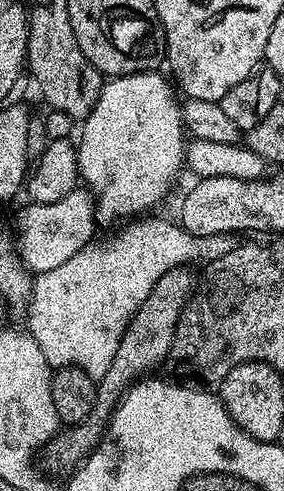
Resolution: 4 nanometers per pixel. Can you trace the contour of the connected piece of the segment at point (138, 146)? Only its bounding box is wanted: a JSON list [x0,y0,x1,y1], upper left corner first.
[76,70,186,225]

